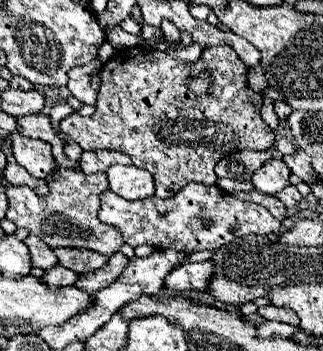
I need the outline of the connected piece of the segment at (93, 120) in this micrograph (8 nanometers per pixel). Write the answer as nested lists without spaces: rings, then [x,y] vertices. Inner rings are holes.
[[[227,45],[203,49],[201,57],[195,63],[177,61],[169,53],[157,49],[117,49],[115,55],[99,71],[99,77],[101,87],[97,91],[95,113],[91,117],[81,117],[77,113],[65,117],[61,121],[61,131],[79,143],[81,149],[111,149],[127,153],[135,167],[147,169],[153,175],[155,195],[161,199],[171,197],[189,181],[215,185],[217,175],[213,167],[229,153],[243,149],[265,151],[275,143],[275,131],[261,119],[261,95],[245,85],[245,65]],[[201,73],[207,73],[211,77],[211,89],[207,97],[189,91],[189,81]]]

